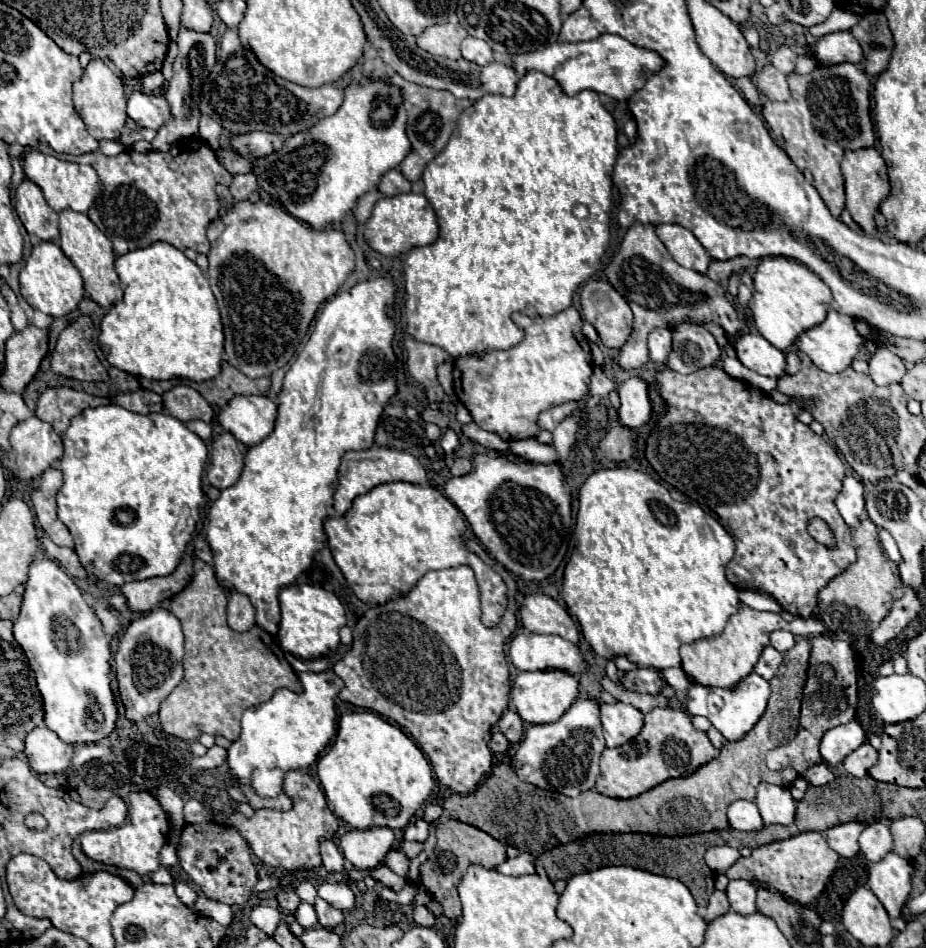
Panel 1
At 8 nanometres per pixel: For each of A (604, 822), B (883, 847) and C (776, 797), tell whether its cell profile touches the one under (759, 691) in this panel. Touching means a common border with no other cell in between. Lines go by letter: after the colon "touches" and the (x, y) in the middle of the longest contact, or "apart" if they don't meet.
A: touches (760, 716)
B: apart
C: apart

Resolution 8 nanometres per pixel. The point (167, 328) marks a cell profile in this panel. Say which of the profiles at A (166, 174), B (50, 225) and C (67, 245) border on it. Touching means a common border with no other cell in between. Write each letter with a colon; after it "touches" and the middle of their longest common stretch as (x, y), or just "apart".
A: touches (152, 244)
B: apart
C: touches (119, 284)

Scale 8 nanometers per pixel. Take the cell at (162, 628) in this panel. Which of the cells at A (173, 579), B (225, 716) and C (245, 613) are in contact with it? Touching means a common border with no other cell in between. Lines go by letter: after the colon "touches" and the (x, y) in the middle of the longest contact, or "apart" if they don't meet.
A: touches (150, 610)
B: touches (182, 658)
C: apart

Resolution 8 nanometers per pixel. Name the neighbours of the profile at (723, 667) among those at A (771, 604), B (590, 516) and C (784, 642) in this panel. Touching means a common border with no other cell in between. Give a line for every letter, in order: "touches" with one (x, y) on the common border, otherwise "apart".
A: touches (758, 609)
B: touches (707, 637)
C: touches (781, 629)

